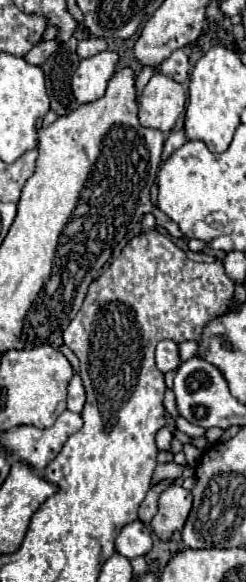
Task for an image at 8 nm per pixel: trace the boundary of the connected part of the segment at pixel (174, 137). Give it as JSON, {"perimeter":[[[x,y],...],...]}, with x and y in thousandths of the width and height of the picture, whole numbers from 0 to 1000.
{"perimeter":[[[699,225],[699,229],[675,235],[659,273],[683,273],[683,270],[699,266],[699,259],[715,259],[724,253],[740,253],[756,242],[764,242],[764,239],[756,239],[756,229],[748,229],[748,225]]]}

